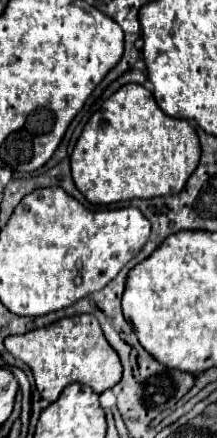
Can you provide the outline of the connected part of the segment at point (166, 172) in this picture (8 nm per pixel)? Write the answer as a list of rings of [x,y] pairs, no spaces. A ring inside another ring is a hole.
[[[142,84],[122,86],[90,116],[70,158],[74,184],[92,204],[176,194],[198,160],[200,144],[194,128],[186,120],[164,114]]]

